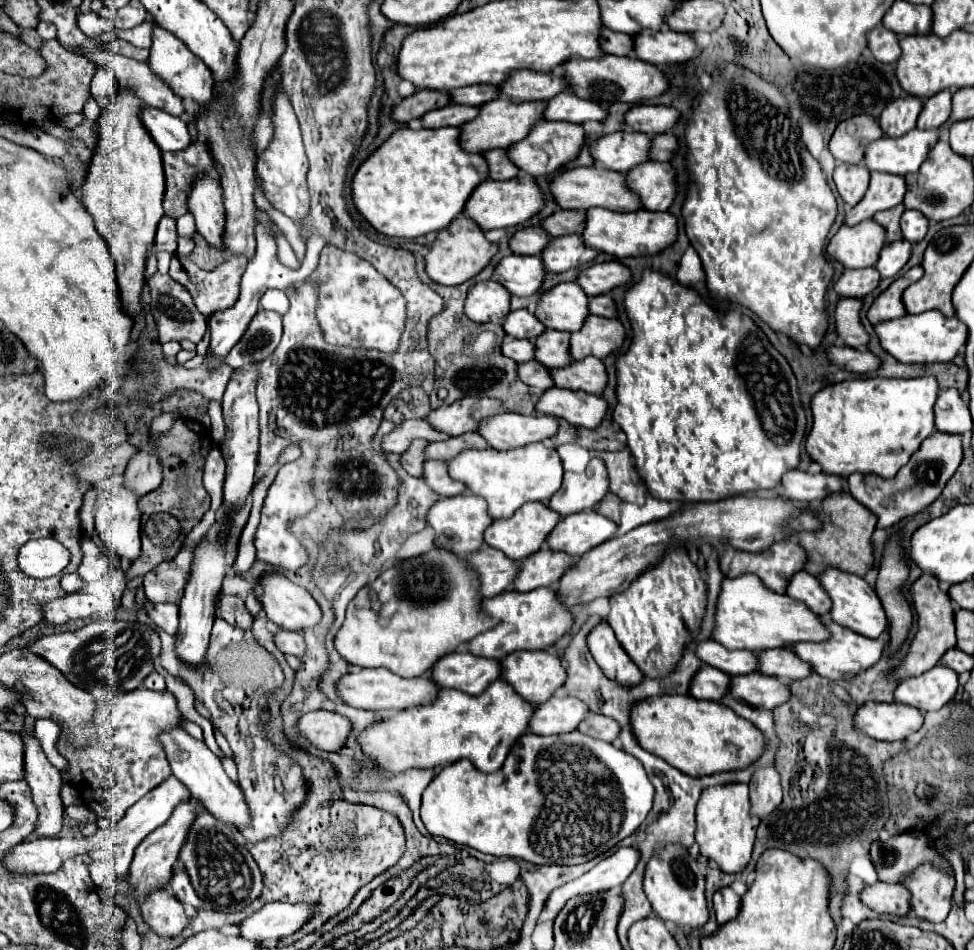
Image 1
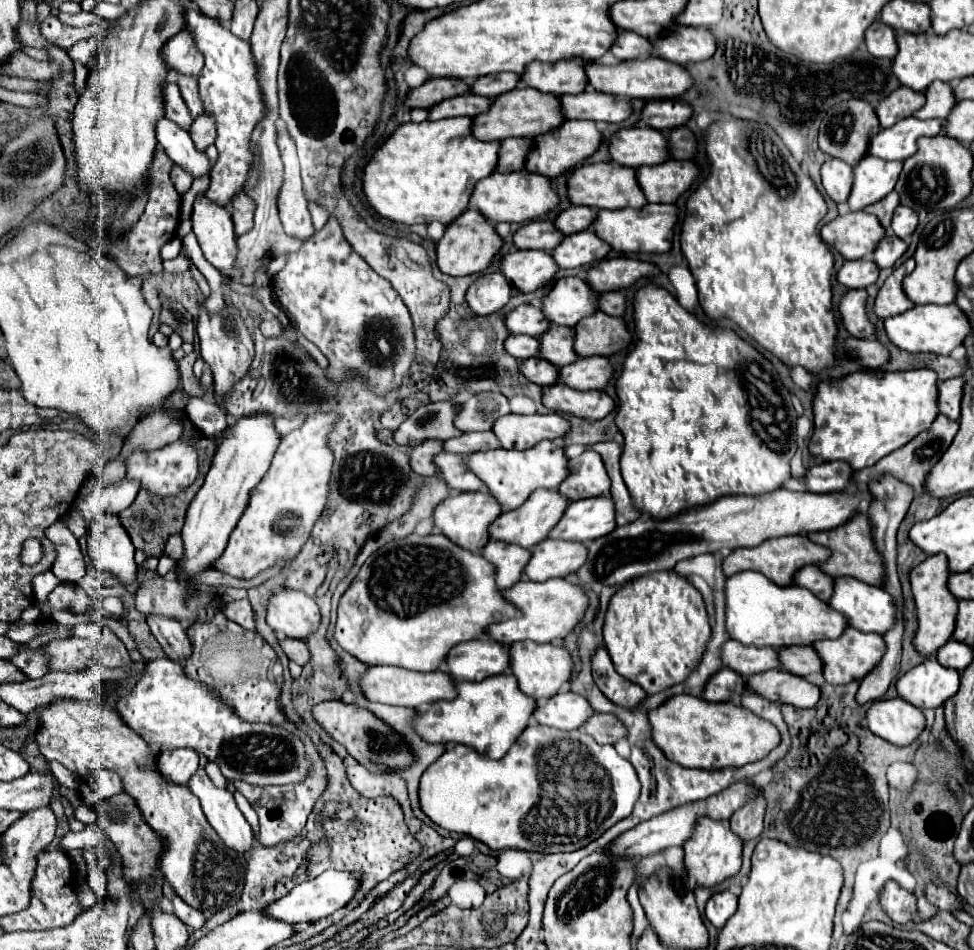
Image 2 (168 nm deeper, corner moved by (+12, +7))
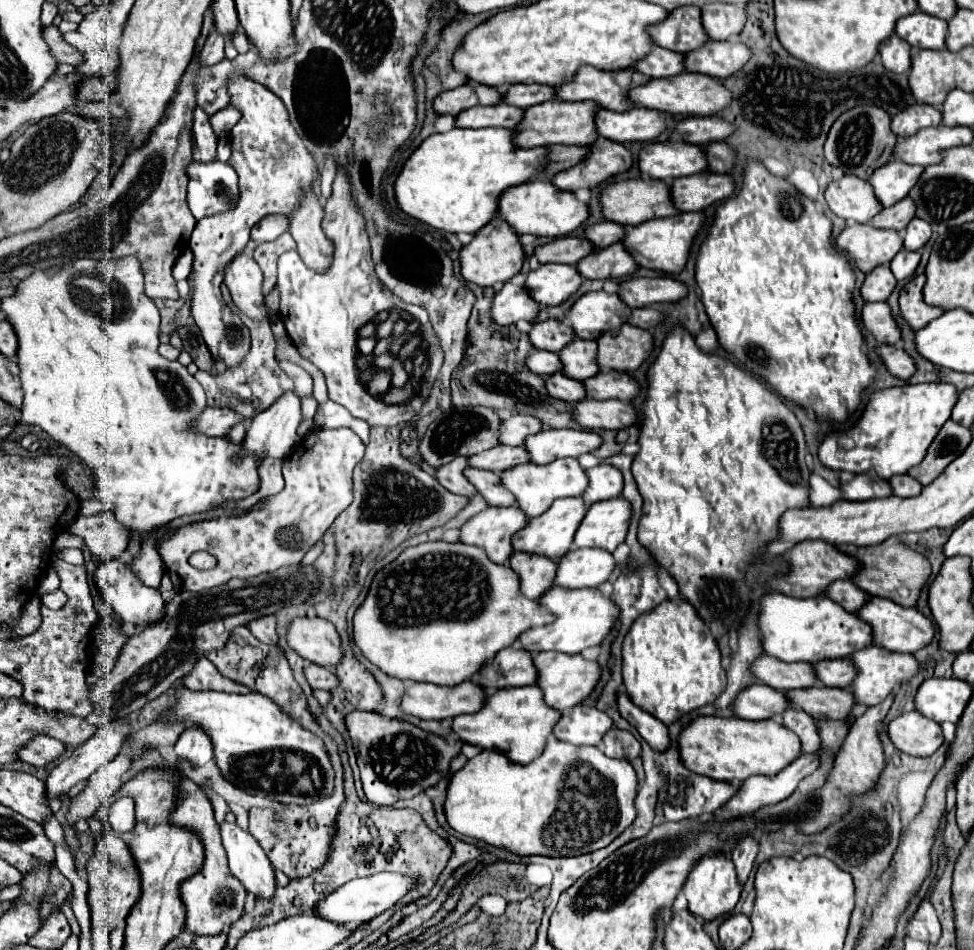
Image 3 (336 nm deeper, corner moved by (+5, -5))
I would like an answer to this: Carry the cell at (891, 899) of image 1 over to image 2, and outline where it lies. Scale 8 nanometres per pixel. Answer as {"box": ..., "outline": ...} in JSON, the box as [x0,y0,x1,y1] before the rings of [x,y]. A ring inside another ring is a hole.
{"box":[880,881,918,925],"outline":[[[888,881],[884,885],[880,903],[882,903],[882,909],[888,913],[888,917],[898,925],[912,921],[914,913],[918,911],[916,895],[906,891],[904,887],[900,887],[896,881]]]}

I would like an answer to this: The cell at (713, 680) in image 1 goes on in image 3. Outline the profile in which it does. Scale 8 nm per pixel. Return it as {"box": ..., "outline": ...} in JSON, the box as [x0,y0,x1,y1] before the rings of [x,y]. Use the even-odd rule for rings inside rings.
{"box":[731,683,785,719],"outline":[[[753,683],[735,697],[735,701],[731,703],[731,711],[741,719],[769,719],[781,713],[785,705],[785,693],[779,693],[761,683]]]}

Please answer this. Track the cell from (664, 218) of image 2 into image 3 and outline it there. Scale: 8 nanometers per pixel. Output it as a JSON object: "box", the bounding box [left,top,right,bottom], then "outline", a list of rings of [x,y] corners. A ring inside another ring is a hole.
{"box":[623,213,703,273],"outline":[[[677,213],[663,219],[651,219],[637,227],[625,227],[623,245],[641,267],[663,273],[679,273],[687,263],[691,241],[697,235],[701,223],[703,223],[703,213]]]}

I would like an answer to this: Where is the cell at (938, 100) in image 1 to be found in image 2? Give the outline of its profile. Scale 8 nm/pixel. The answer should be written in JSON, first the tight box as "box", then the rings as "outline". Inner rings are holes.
{"box":[916,81,956,119],"outline":[[[934,81],[926,89],[926,105],[916,113],[918,119],[932,119],[932,117],[948,117],[952,107],[956,105],[954,89],[944,81]]]}

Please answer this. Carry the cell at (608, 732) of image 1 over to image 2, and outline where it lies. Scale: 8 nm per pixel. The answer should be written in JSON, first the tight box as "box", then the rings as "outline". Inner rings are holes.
{"box":[582,713,628,745],"outline":[[[594,713],[592,719],[588,719],[588,725],[582,729],[592,735],[598,745],[614,745],[620,739],[628,737],[626,725],[612,713]]]}

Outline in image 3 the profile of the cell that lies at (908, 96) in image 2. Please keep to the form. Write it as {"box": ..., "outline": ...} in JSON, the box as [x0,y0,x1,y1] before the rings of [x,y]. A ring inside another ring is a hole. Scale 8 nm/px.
{"box":[891,103,941,139],"outline":[[[915,103],[907,109],[903,109],[901,113],[897,113],[891,121],[891,131],[903,139],[907,135],[913,135],[917,133],[919,129],[923,127],[933,127],[933,125],[939,125],[941,123],[941,111],[931,107],[931,105],[921,105],[921,103]]]}

